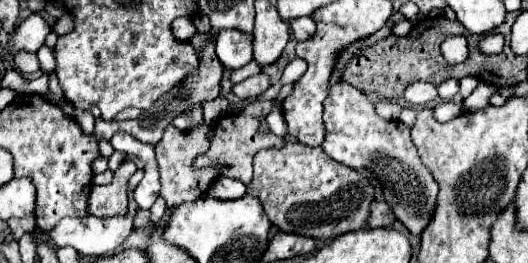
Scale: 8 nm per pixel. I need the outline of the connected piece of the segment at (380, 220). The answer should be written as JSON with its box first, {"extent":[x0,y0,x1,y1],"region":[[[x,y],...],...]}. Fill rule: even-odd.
{"extent":[368,202,396,228],"region":[[[372,202],[372,212],[370,212],[370,218],[368,218],[368,226],[370,228],[390,226],[392,222],[396,222],[396,216],[392,212],[384,212],[384,202]]]}

